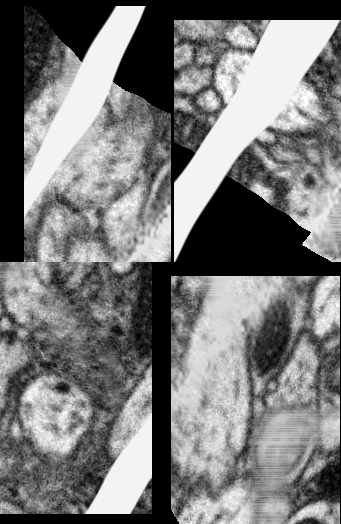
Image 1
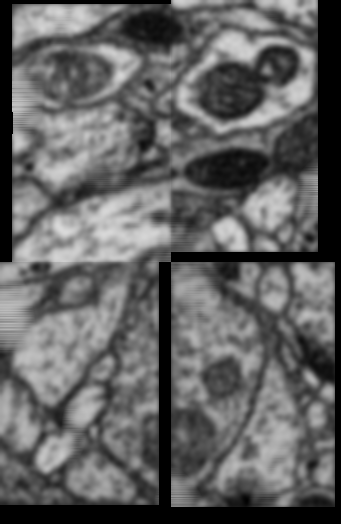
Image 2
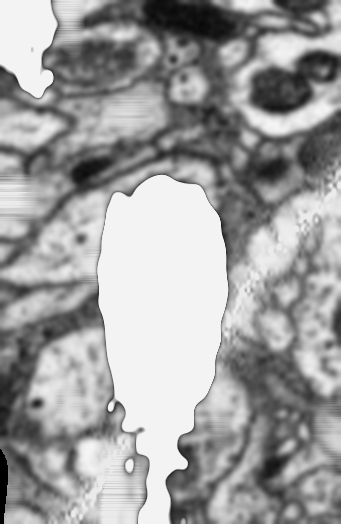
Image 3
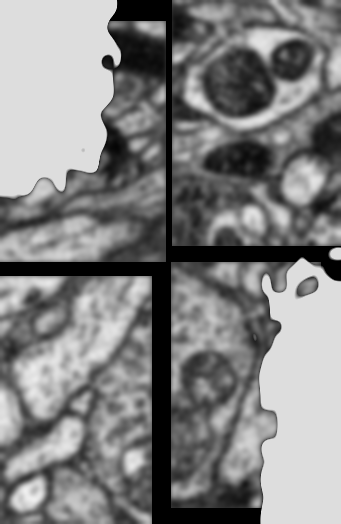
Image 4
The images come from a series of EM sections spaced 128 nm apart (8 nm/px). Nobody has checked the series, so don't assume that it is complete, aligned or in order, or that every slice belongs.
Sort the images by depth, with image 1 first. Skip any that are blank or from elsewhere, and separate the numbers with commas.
1, 3, 2, 4

